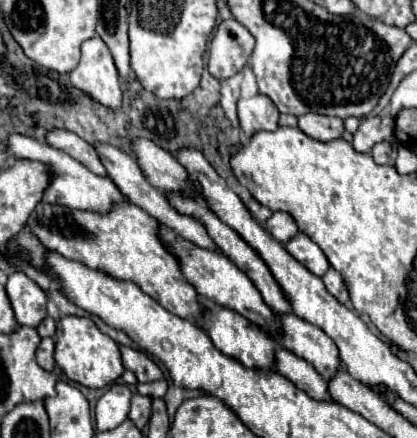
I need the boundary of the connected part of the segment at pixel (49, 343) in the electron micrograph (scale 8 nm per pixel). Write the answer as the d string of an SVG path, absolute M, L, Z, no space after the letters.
M43 338L39 348L37 348L37 362L41 368L45 370L53 370L55 368L55 340L53 338Z

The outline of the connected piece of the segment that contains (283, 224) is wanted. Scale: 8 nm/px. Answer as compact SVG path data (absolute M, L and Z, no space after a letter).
M273 212L273 216L267 220L265 228L281 244L287 244L299 232L297 226L295 226L295 220L289 214L283 214L283 212Z

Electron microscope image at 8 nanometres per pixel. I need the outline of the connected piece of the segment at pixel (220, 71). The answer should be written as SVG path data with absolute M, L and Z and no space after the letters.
M235 18L221 22L209 46L207 70L217 80L235 76L247 64L253 52L253 44L255 40L251 32L243 24L239 24Z

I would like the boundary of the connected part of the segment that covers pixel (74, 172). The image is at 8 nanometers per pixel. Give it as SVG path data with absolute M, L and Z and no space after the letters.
M9 134L7 136L7 152L11 152L17 160L37 160L49 166L51 182L43 192L43 200L51 204L61 204L73 210L109 210L111 202L123 202L123 194L119 194L119 188L107 178L107 176L97 176L87 166L71 158L69 154L63 154L61 150L55 150L35 138L23 136L23 134Z

